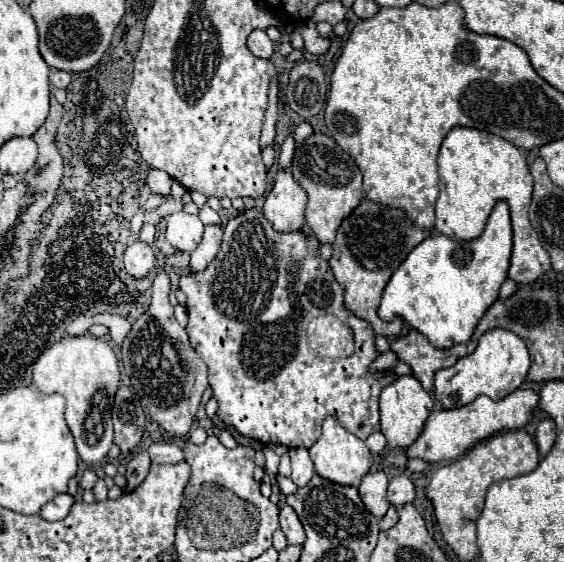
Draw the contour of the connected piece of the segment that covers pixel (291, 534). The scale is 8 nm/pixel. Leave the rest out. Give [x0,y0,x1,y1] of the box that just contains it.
[281,505,305,545]

